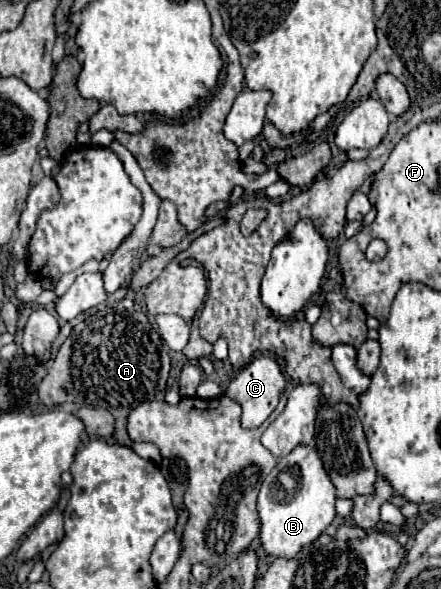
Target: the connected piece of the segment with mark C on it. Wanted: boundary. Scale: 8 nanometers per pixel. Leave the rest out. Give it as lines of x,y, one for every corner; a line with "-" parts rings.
260,356
260,358
254,358
246,368
242,368
238,372
238,376
226,386
224,394
242,406
242,410
244,410
242,426
244,428
258,428
274,412
280,396
288,390
288,386
290,386
290,382
282,374
278,360
272,356

